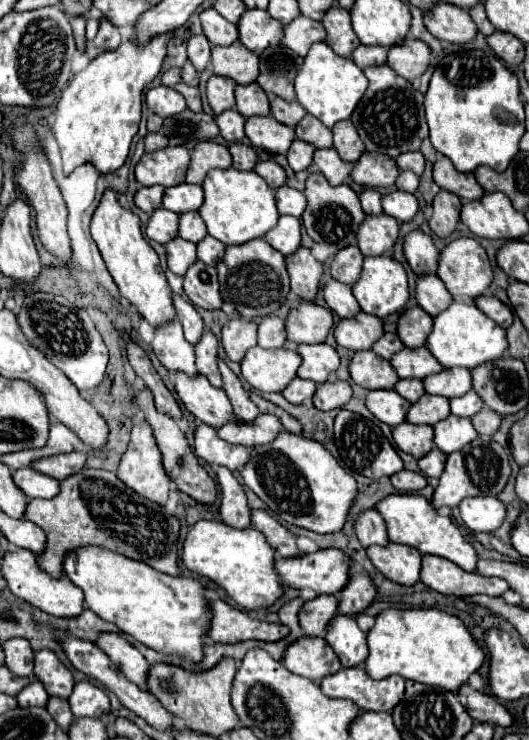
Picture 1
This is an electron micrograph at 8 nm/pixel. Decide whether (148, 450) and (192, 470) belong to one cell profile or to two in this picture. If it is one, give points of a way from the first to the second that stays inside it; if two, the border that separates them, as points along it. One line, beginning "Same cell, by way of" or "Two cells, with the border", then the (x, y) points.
Two cells, with the border (142, 417), (144, 421), (151, 425), (153, 436), (162, 454), (163, 466), (169, 478), (171, 478), (173, 486)

